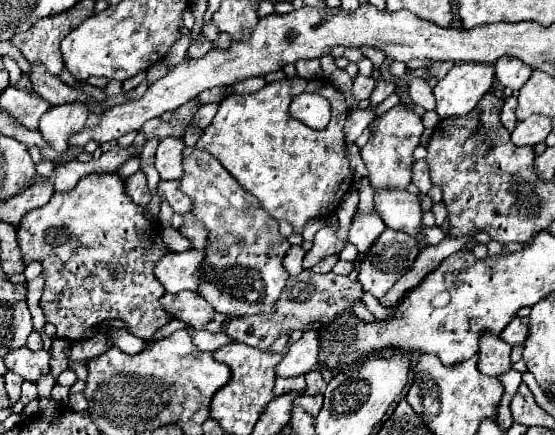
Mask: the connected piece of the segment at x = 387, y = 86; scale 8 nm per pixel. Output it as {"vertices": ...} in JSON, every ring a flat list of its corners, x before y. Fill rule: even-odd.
{"vertices":[[385,80,376,81,376,86,374,91,370,96,370,102,372,106,377,106,387,97,389,97,395,91,395,83,388,82]]}

